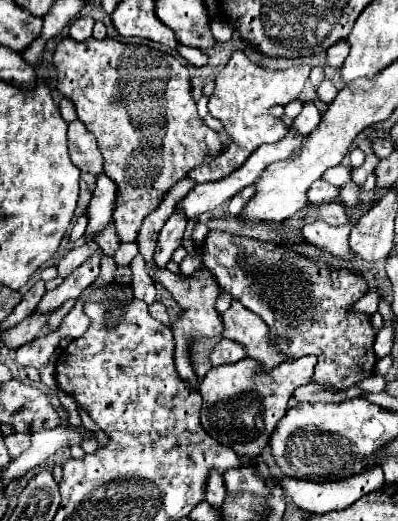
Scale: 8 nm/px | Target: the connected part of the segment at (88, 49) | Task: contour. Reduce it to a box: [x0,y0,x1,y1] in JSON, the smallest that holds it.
[54,37,222,243]

